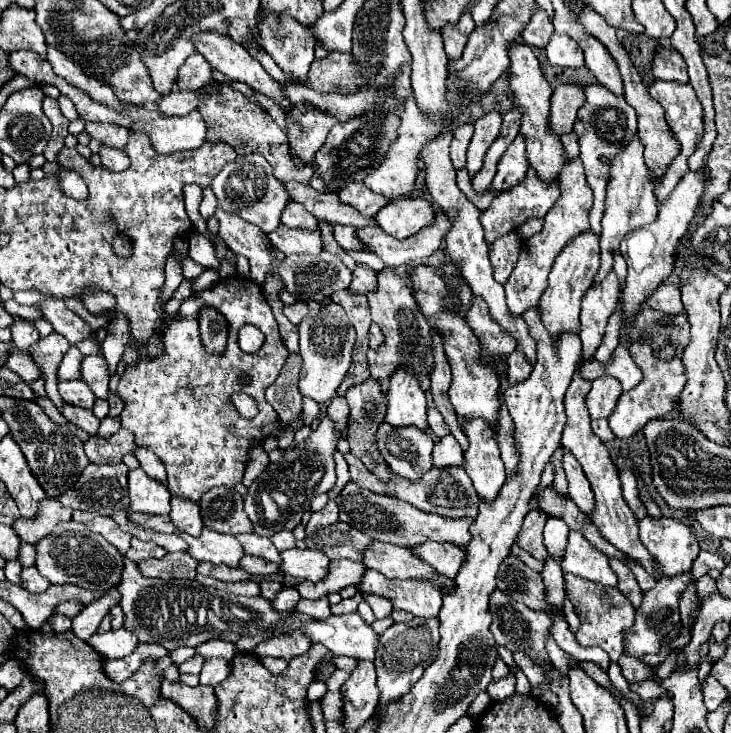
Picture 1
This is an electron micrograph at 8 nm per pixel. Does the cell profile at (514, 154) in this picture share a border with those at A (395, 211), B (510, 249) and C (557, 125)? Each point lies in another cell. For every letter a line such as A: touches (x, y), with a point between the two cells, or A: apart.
A: apart
B: apart
C: apart

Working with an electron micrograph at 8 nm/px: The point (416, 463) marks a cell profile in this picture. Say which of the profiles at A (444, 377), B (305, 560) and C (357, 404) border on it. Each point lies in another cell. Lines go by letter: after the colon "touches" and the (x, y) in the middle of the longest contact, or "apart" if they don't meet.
A: apart
B: apart
C: touches (379, 450)

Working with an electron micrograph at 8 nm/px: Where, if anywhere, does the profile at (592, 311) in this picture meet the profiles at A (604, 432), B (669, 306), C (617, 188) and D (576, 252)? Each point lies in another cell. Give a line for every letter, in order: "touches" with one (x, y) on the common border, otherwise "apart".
A: apart
B: apart
C: touches (603, 278)
D: touches (580, 306)

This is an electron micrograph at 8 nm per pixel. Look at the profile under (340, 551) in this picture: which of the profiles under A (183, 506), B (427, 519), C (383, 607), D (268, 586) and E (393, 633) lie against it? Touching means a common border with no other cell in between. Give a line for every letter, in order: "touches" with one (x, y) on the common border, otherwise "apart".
A: apart
B: touches (357, 529)
C: apart
D: apart
E: apart

